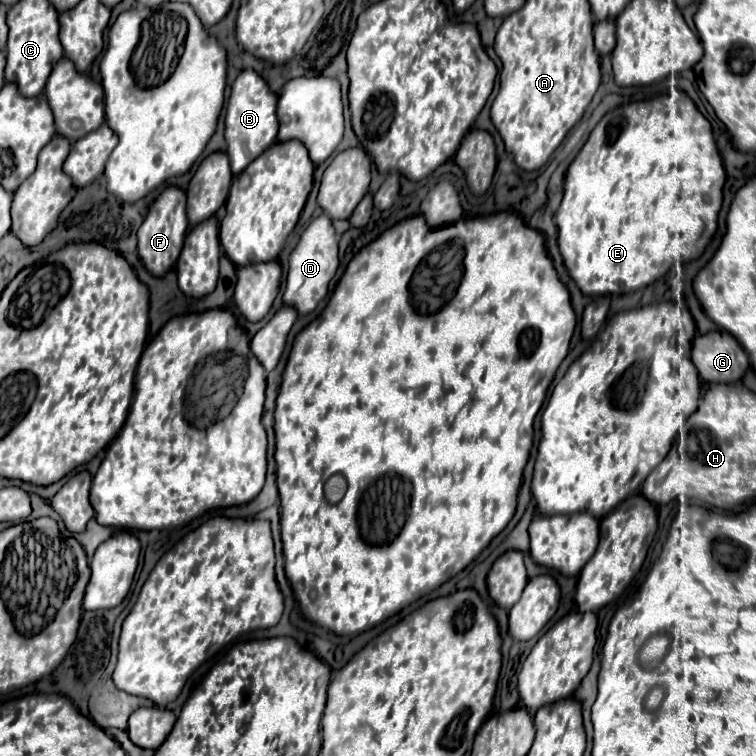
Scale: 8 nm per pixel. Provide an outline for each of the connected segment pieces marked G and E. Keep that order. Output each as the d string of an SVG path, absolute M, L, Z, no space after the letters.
M726 331L698 335L692 347L692 363L706 383L736 383L750 367L748 355Z
M672 91L670 95L660 95L650 101L630 103L626 109L614 109L612 113L606 113L604 119L590 133L586 145L580 149L572 165L568 167L566 181L564 181L564 197L554 215L554 221L558 225L558 247L570 277L576 281L576 285L584 295L626 295L662 279L674 267L674 263L688 263L692 259L698 259L718 229L724 181L726 181L726 173L722 167L722 157L716 147L716 141L712 137L712 127L686 93Z

